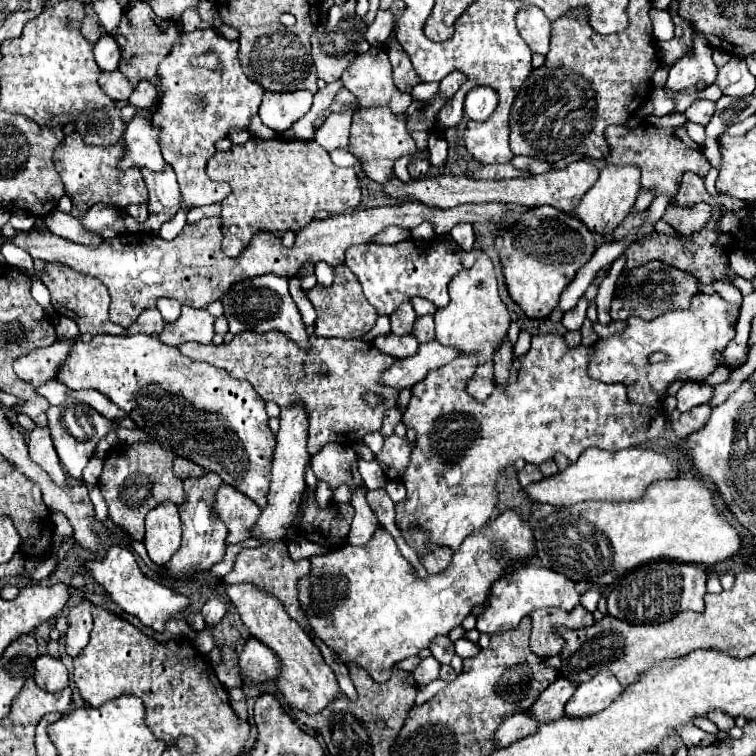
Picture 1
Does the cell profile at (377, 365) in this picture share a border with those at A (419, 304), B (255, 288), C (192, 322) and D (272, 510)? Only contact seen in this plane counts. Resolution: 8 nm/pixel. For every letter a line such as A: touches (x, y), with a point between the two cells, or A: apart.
A: apart
B: touches (283, 333)
C: touches (194, 341)
D: touches (307, 419)

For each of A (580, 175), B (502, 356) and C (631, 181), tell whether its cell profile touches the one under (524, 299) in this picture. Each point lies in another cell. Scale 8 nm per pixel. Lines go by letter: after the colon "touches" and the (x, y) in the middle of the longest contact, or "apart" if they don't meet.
A: touches (553, 207)
B: apart
C: touches (583, 223)

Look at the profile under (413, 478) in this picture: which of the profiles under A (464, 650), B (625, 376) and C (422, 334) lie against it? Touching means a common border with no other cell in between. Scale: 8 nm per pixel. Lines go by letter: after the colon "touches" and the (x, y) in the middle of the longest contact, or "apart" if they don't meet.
A: apart
B: touches (614, 382)
C: apart

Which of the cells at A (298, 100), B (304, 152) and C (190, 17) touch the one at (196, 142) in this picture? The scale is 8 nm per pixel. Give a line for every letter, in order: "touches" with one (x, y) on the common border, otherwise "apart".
A: touches (260, 103)
B: touches (215, 180)
C: touches (193, 30)

